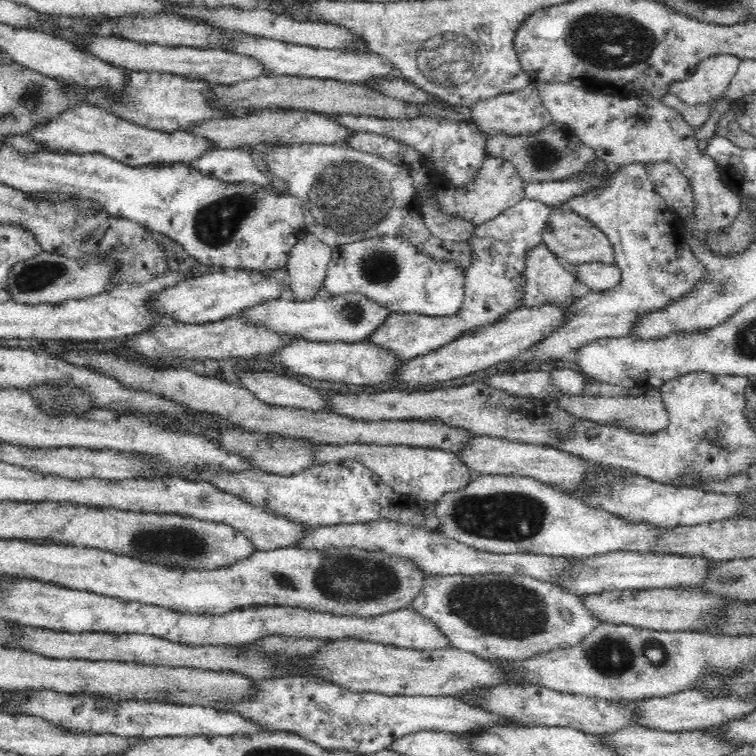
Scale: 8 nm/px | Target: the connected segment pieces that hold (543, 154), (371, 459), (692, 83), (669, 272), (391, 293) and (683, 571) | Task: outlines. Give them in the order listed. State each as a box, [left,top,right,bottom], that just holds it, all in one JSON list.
[[482,122,598,183],[315,443,473,503],[671,55,741,106],[531,164,708,363],[311,236,466,316],[552,551,714,597]]

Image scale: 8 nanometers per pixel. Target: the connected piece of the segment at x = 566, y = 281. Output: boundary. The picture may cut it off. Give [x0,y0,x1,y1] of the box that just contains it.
[524,243,578,307]

